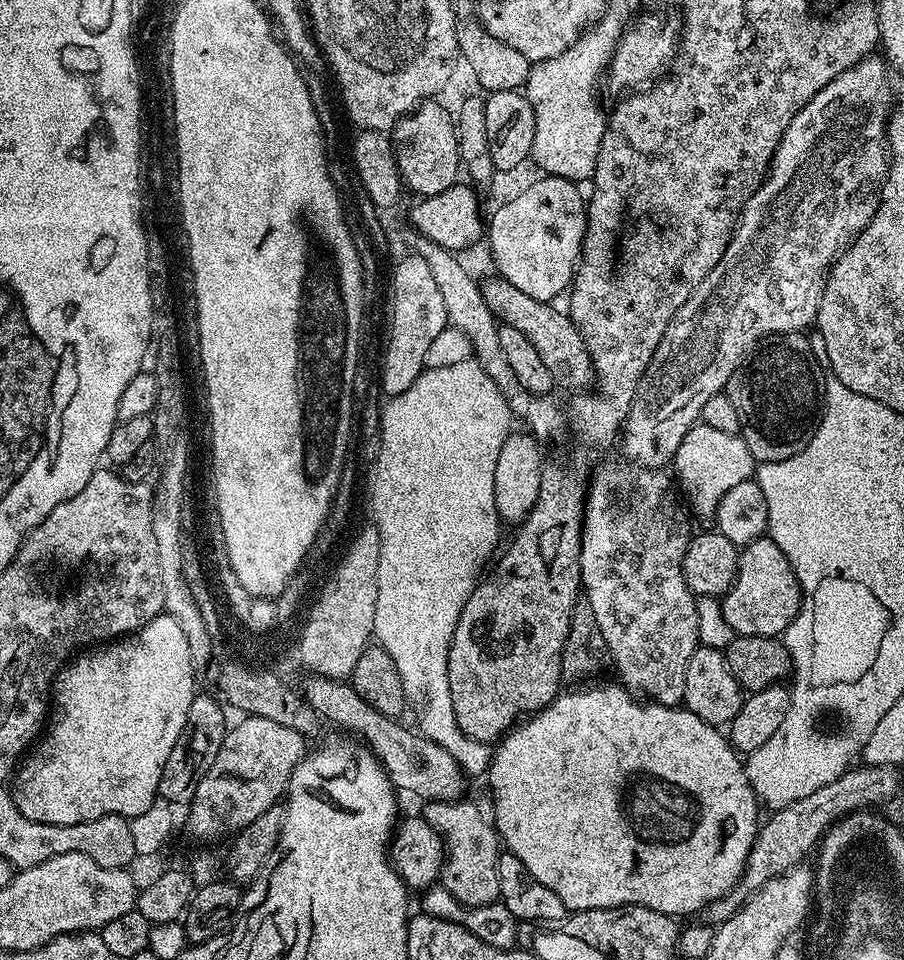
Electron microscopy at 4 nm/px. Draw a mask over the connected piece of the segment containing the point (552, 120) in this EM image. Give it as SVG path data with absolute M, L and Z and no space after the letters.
M616 2L609 3L605 13L595 26L574 41L562 54L549 60L537 60L532 65L526 85L526 95L534 110L534 146L532 147L531 163L536 163L541 173L560 176L563 180L573 182L591 181L592 172L598 162L598 150L602 146L602 134L606 123L606 114L600 110L596 101L596 87L601 87L608 71L608 63L616 49L616 43L624 33L626 19L624 8Z

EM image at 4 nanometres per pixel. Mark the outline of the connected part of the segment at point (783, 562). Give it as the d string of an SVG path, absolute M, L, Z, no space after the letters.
M767 535L743 545L736 580L722 597L726 622L736 636L779 637L800 613L801 599L800 583L786 554Z

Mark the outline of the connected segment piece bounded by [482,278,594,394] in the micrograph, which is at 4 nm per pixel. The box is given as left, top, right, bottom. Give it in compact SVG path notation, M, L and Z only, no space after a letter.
M503 278L485 279L482 291L486 306L503 327L519 330L520 333L526 334L526 338L530 338L530 343L534 345L534 350L538 350L546 370L550 370L550 378L557 389L569 388L569 393L580 394L593 387L594 373L590 354L586 350L582 334L568 317L567 311L560 309L559 312L555 303L530 298L530 294L522 294L518 286L506 282Z

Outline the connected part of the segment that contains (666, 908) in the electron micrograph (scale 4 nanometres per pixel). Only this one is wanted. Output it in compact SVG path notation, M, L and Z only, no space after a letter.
M604 682L568 690L572 692L561 691L551 704L517 723L512 731L495 745L490 765L490 816L494 827L503 847L515 854L522 866L526 866L526 870L530 870L530 874L538 878L538 882L542 882L542 886L550 886L550 890L554 890L554 894L562 898L569 913L595 908L624 908L628 904L658 910L673 918L688 916L691 912L703 913L709 904L722 899L740 881L762 820L762 808L750 786L748 775L744 773L741 757L719 727L707 724L686 707L668 708L665 704L641 702L619 682L600 683Z

